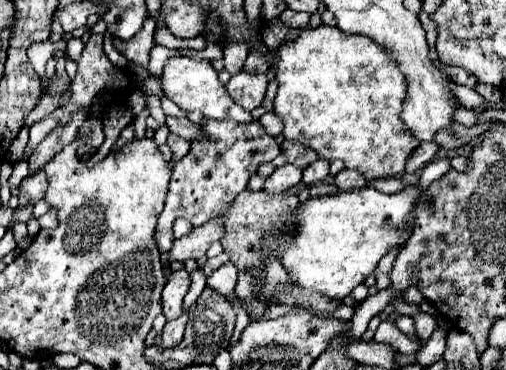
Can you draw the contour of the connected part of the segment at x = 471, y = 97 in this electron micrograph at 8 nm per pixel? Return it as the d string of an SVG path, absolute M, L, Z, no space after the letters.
M449 84L449 90L457 96L457 100L461 102L461 106L465 108L473 108L477 104L483 104L485 100L471 88L465 88L465 86L459 86L459 84Z

